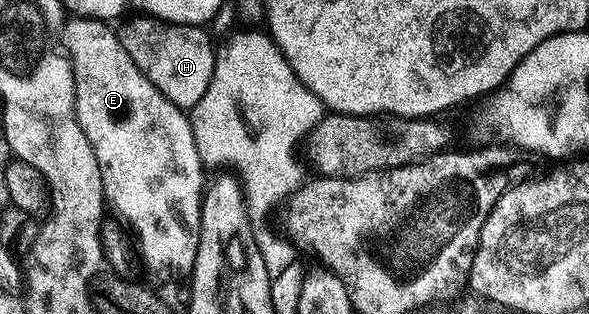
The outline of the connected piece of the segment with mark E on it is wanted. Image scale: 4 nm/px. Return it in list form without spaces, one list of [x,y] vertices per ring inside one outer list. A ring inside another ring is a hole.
[[[73,16],[71,19],[65,20],[62,48],[68,54],[68,60],[72,62],[72,74],[76,84],[76,118],[86,139],[90,139],[90,143],[94,147],[94,155],[98,159],[98,167],[102,175],[102,187],[107,208],[111,212],[113,209],[136,232],[136,241],[140,244],[140,257],[144,260],[145,267],[154,276],[161,277],[164,281],[170,280],[171,277],[187,278],[192,272],[198,255],[200,202],[206,188],[206,176],[204,177],[206,166],[200,160],[198,147],[194,143],[194,131],[189,114],[185,110],[179,109],[174,103],[170,103],[170,99],[166,99],[166,95],[162,95],[162,91],[158,91],[158,87],[154,87],[154,83],[150,83],[150,79],[146,79],[146,75],[142,75],[142,71],[138,71],[138,63],[134,63],[134,59],[130,59],[130,55],[126,55],[126,47],[122,47],[117,30],[111,29],[112,27],[109,22],[97,21],[94,17]]]

